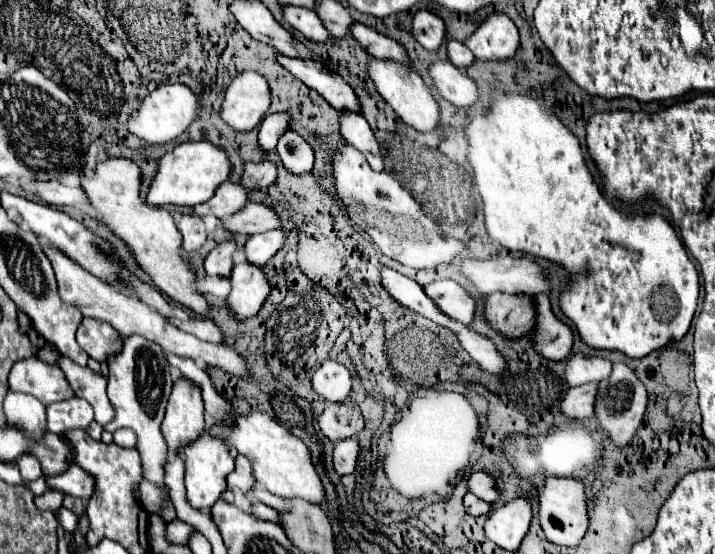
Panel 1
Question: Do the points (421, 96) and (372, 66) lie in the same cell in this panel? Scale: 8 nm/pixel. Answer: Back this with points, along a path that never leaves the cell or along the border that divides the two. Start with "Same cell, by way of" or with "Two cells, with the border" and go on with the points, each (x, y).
Same cell, by way of (397, 82)

